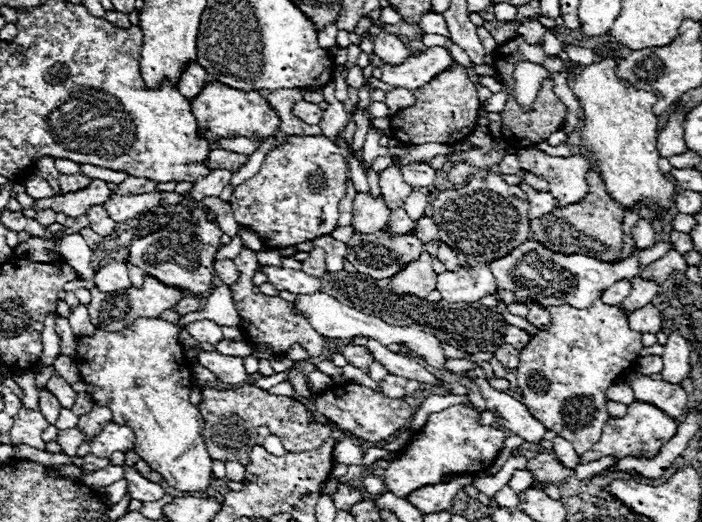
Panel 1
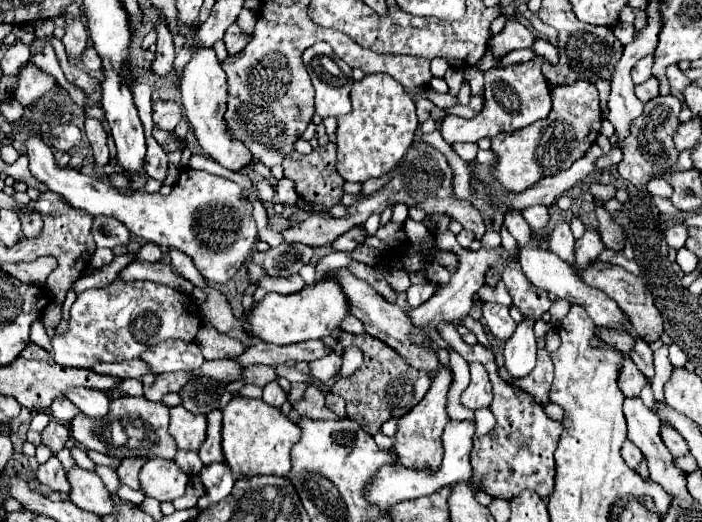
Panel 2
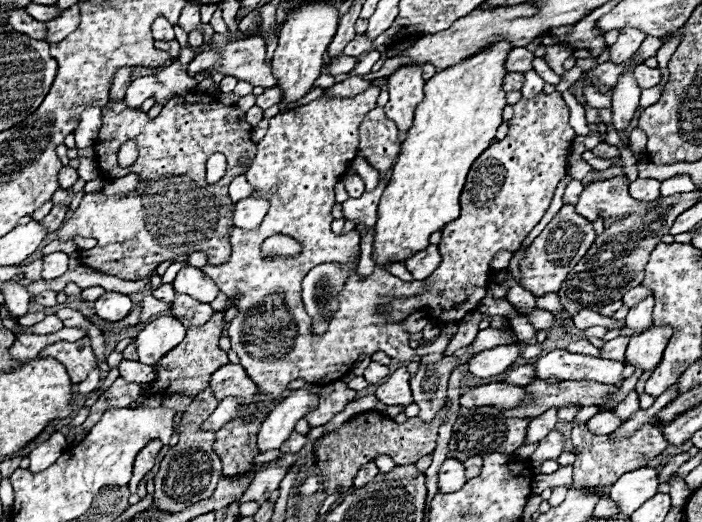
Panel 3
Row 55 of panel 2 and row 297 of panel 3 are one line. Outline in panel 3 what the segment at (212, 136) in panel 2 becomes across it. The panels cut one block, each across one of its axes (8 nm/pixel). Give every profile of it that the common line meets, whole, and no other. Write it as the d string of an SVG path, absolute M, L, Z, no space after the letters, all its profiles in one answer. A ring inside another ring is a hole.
M194 266L182 268L172 286L176 294L188 294L200 302L212 302L218 294L218 286L214 284L214 280L210 280L200 268Z

